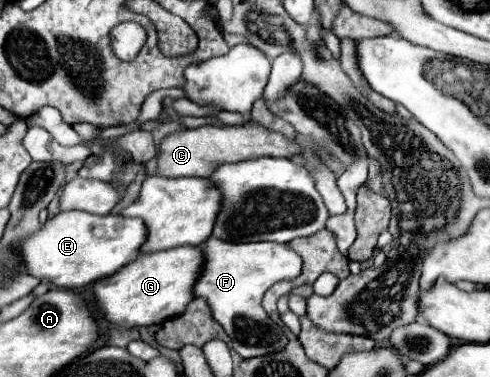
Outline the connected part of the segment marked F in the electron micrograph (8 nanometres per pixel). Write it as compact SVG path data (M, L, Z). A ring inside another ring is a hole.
M205 239L201 243L203 249L203 267L201 273L193 285L193 297L203 297L213 313L213 319L225 329L225 333L231 337L233 349L249 359L249 357L259 357L267 353L281 351L287 345L287 337L281 331L281 327L269 319L265 309L261 307L265 291L283 279L293 279L301 273L301 257L289 249L289 245L279 245L279 243L225 243L221 239Z

